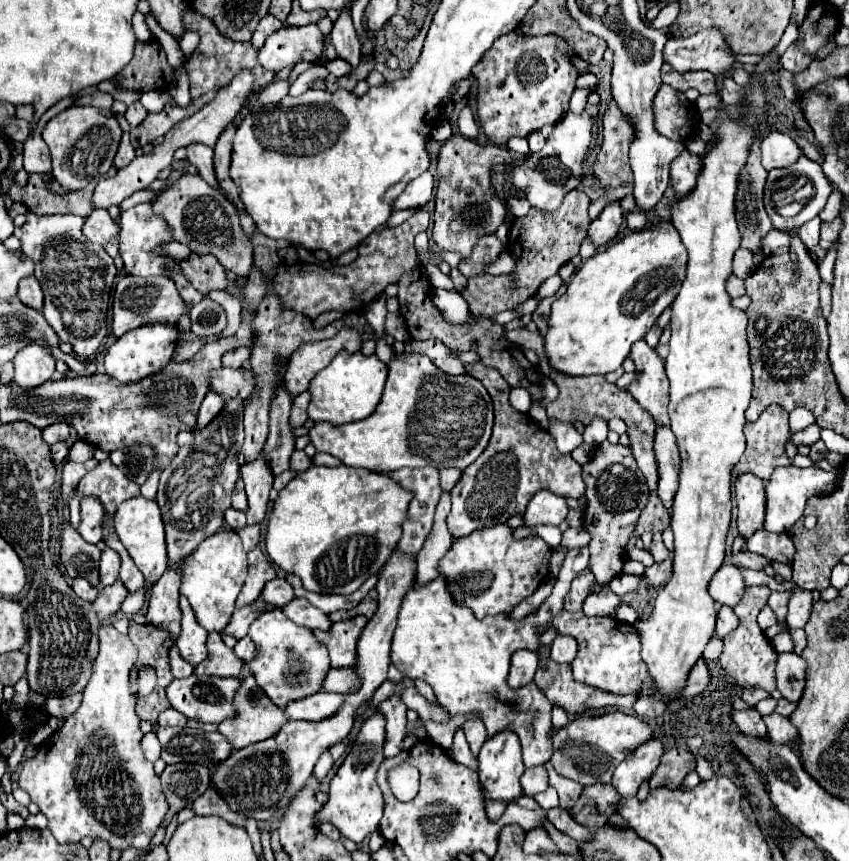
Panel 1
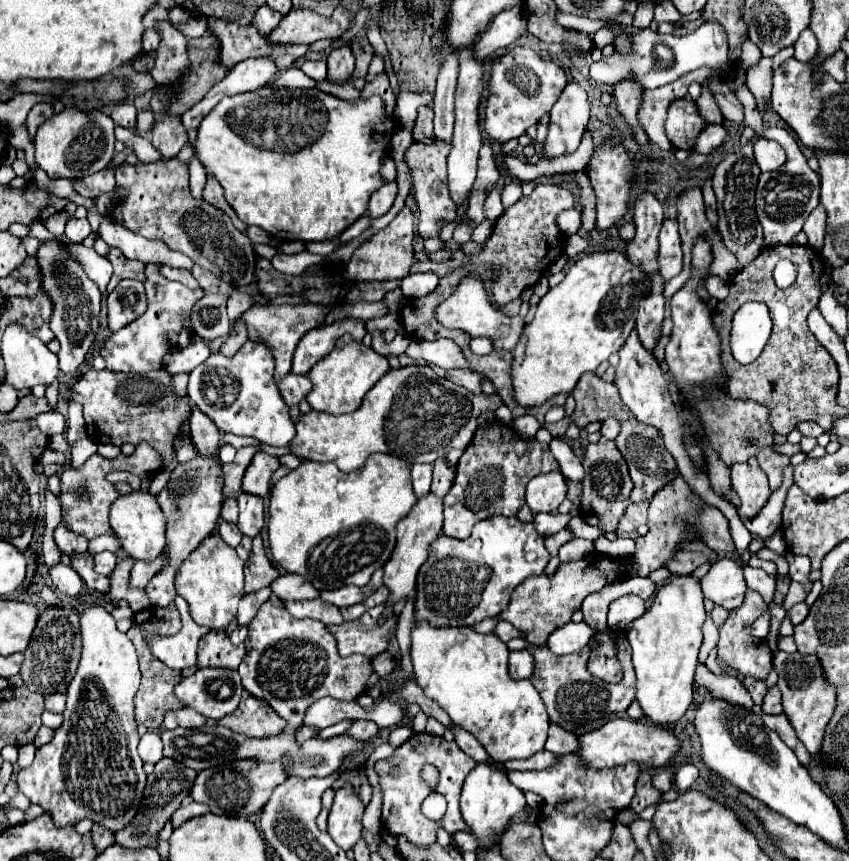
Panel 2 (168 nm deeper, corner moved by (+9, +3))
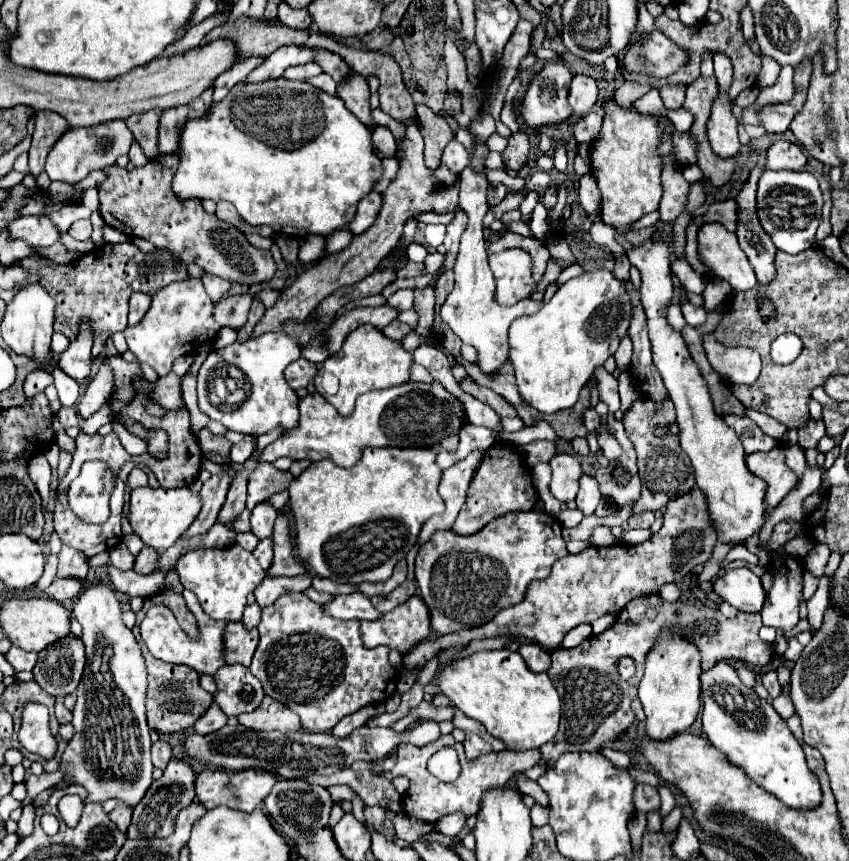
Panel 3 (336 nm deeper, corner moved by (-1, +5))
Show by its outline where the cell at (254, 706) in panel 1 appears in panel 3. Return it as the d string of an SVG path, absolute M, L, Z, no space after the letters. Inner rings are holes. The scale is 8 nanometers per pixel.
M265 696L259 708L255 712L245 712L239 716L239 724L251 728L251 730L299 730L299 716L285 708L281 702Z

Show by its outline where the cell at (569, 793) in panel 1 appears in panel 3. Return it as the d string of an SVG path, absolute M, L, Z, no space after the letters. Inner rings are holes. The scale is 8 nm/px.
M451 734L441 736L437 742L427 744L427 746L411 746L411 744L399 744L397 748L399 760L395 764L395 768L391 772L387 772L387 778L395 778L395 776L405 776L409 778L411 786L403 796L403 812L405 816L419 820L419 822L427 822L433 824L435 820L439 820L441 816L453 814L453 812L463 812L465 816L473 816L479 808L479 798L485 792L485 786L503 786L507 784L507 780L511 778L513 772L525 772L529 768L533 768L539 760L541 760L541 752L539 750L523 750L523 752L513 752L513 750L503 750L503 752L491 752L485 756L479 756L477 760L467 760L463 754L463 744L455 742L455 738ZM441 746L455 746L455 750L459 752L459 762L461 762L461 774L455 782L441 782L439 778L435 778L433 774L427 772L427 760L431 758L431 754L435 754Z

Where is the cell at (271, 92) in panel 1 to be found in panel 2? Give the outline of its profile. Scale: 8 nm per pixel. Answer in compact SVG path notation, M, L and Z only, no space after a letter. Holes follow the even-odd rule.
M289 68L277 76L273 86L279 86L279 88L315 88L317 82L311 80L309 76L305 76L299 68Z

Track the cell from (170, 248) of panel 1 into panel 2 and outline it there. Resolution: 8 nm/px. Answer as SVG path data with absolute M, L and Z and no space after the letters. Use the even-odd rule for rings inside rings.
M103 218L101 226L99 226L99 236L111 246L111 248L119 248L127 258L133 260L141 260L145 264L149 262L161 262L161 264L169 264L175 268L185 268L191 270L193 262L175 250L169 250L163 242L157 240L147 240L143 236L133 234L131 230L111 222L111 218Z

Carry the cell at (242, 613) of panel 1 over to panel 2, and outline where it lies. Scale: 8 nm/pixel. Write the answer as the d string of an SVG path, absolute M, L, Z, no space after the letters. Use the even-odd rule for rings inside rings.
M261 588L259 592L245 594L245 596L241 598L241 602L239 602L239 612L237 612L239 624L241 624L241 626L247 626L247 624L253 620L253 616L257 614L259 606L269 600L269 596L271 596L271 588Z

